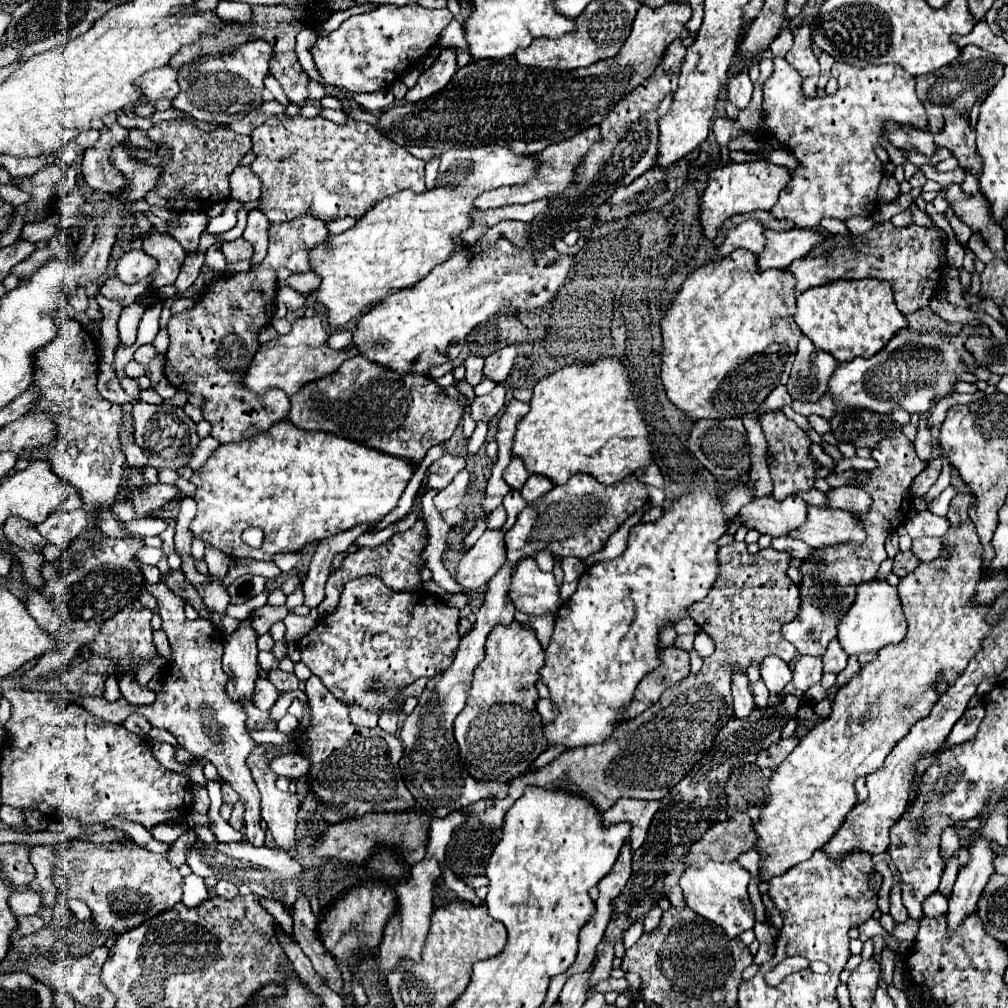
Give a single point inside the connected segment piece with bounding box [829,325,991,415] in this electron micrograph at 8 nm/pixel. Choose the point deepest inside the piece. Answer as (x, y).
(912, 370)

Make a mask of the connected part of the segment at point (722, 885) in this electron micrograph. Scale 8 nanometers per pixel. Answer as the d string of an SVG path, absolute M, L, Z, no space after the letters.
M707 861L703 867L687 867L679 879L679 887L685 897L685 905L693 909L697 915L721 925L729 937L739 937L743 931L753 929L756 920L754 907L747 895L749 871L743 869L737 861L719 863Z

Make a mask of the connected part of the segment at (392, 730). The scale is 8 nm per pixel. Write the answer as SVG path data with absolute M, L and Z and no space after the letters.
M385 712L379 716L378 726L390 734L395 734L398 729L399 713Z

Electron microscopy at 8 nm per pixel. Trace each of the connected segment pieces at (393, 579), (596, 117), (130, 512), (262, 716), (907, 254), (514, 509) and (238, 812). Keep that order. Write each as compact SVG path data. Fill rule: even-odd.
M419 513L419 519L403 533L395 533L393 537L389 537L383 545L375 547L375 549L359 549L355 553L349 553L341 567L335 569L329 579L327 579L327 597L325 601L317 607L321 613L329 615L335 611L337 603L339 603L339 597L341 597L341 591L343 591L343 585L349 581L349 579L355 579L355 577L363 577L363 575L377 575L379 579L383 579L393 591L409 591L409 593L415 593L421 589L421 577L419 577L419 571L421 567L425 565L425 559L423 559L423 549L427 545L427 529L425 529L425 521L423 521L423 513Z
M671 1L657 9L643 5L637 11L631 35L615 57L573 71L523 67L515 57L473 61L461 67L451 83L429 99L395 105L379 113L375 129L401 147L407 143L425 145L437 153L473 145L505 145L513 153L537 153L547 145L599 125L617 101L651 75L671 41L681 39L681 43L689 47L689 43L693 43L693 37L685 33L689 15L689 5L683 3Z
M121 489L119 497L117 497L117 503L113 505L113 515L115 515L115 519L117 519L119 523L125 523L125 521L129 521L129 519L135 519L135 517L137 517L137 515L135 515L133 505L131 505L129 501L125 501L125 499L123 499L123 495L125 495L125 489Z
M255 705L245 707L247 709L247 727L249 729L277 729L277 725L273 725L269 721L269 713L257 709Z
M889 221L875 225L867 235L827 235L825 241L815 245L809 255L795 259L785 271L795 277L797 295L819 285L833 283L837 279L865 279L873 277L891 283L897 309L903 315L911 315L929 307L929 301L937 295L941 279L941 247L947 245L947 233L939 227L929 229L911 223L909 227L895 227ZM865 263L877 271L865 271Z
M509 491L509 493L505 495L503 507L505 507L505 511L507 511L507 521L505 521L502 527L503 533L506 533L515 525L515 519L517 519L519 511L521 511L525 505L527 505L527 503L525 503L525 499L521 499L521 493L519 493L519 491Z
M239 801L235 807L233 807L233 813L231 813L231 819L229 819L229 825L233 827L233 829L243 829L245 827L245 819L243 819L243 811L245 811L245 807L243 807L243 801Z

